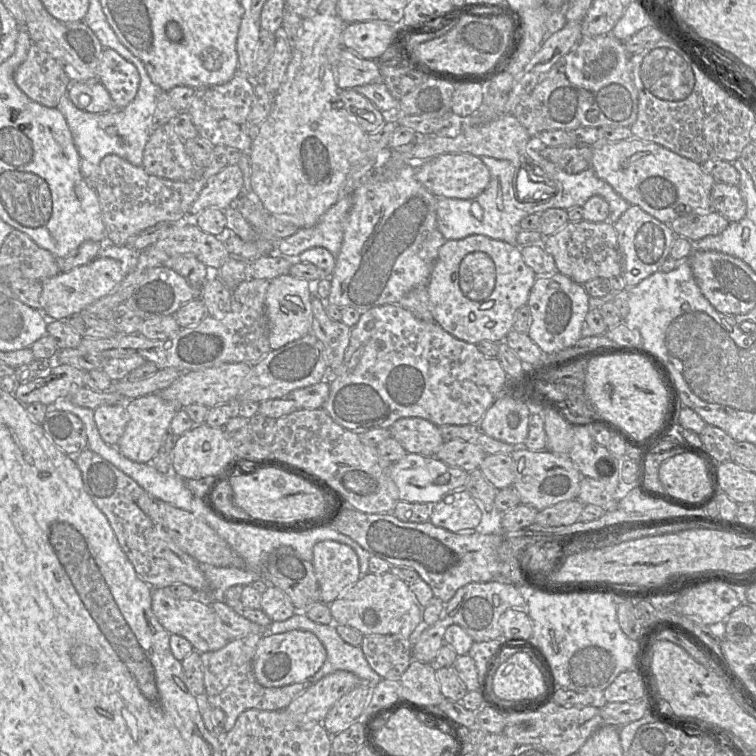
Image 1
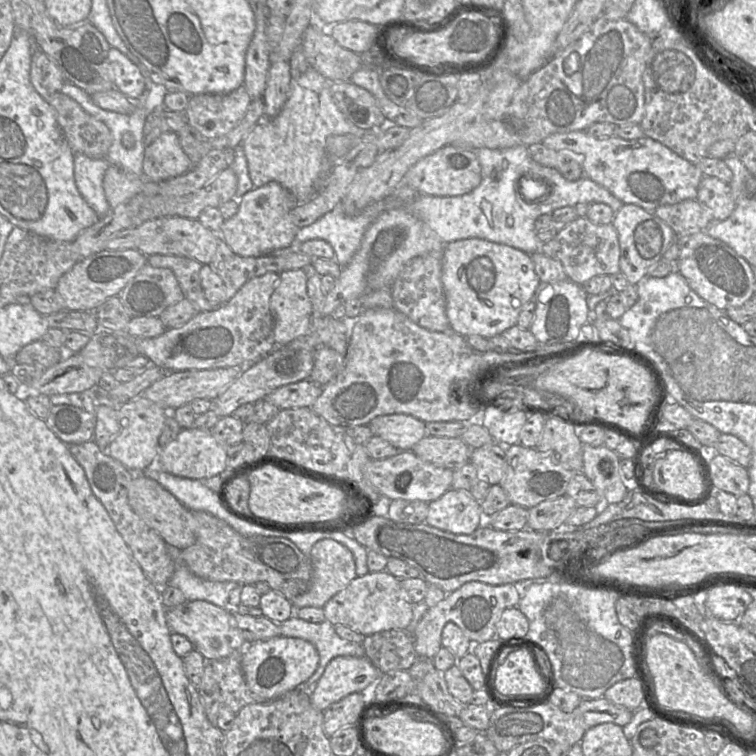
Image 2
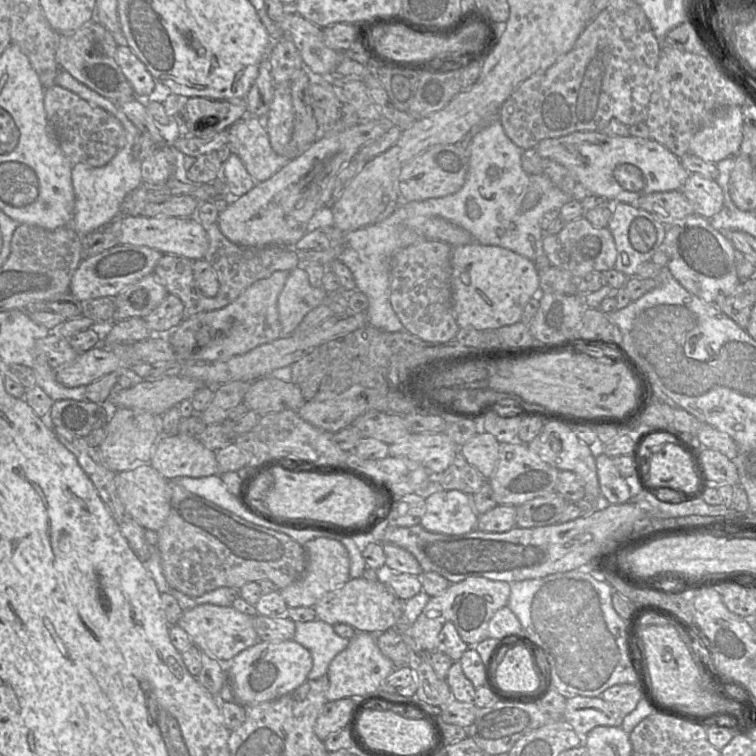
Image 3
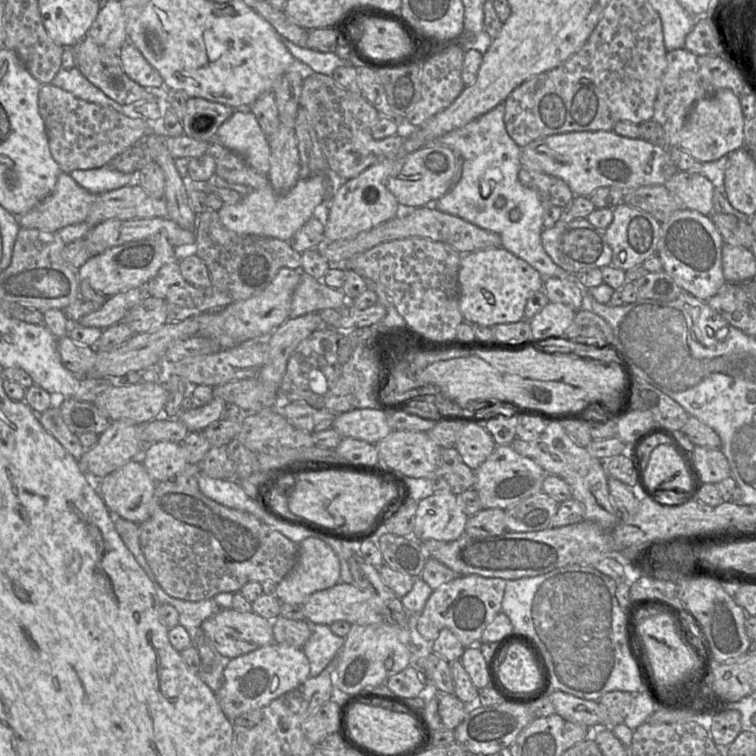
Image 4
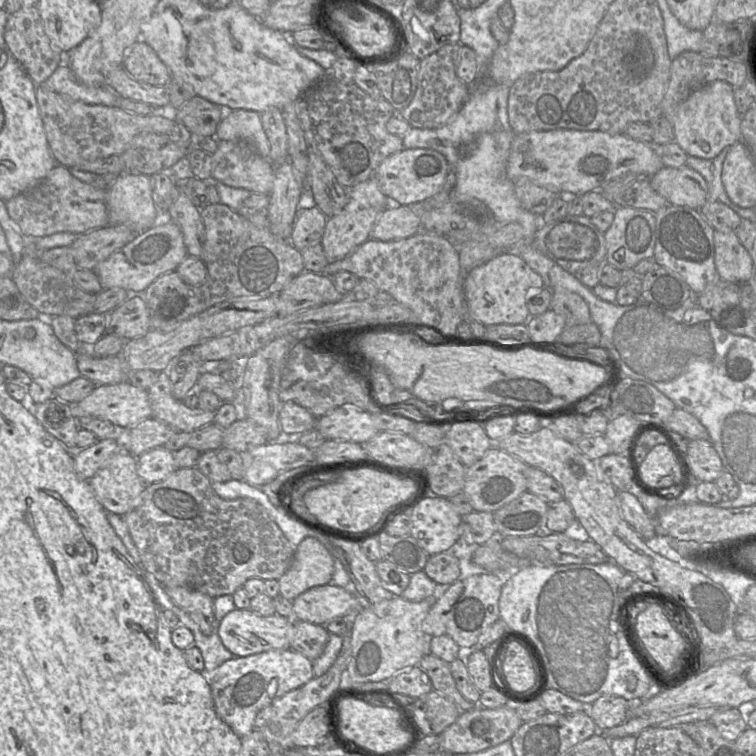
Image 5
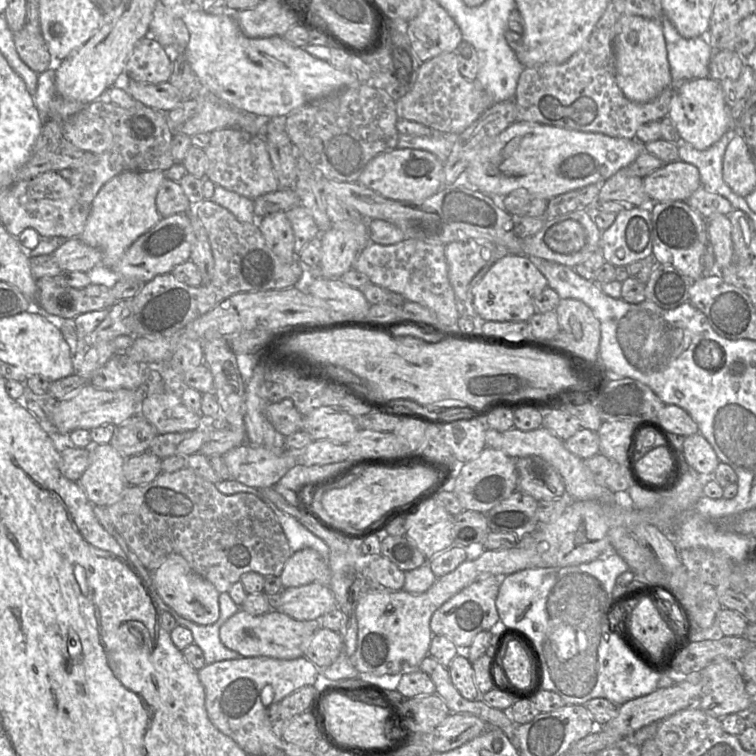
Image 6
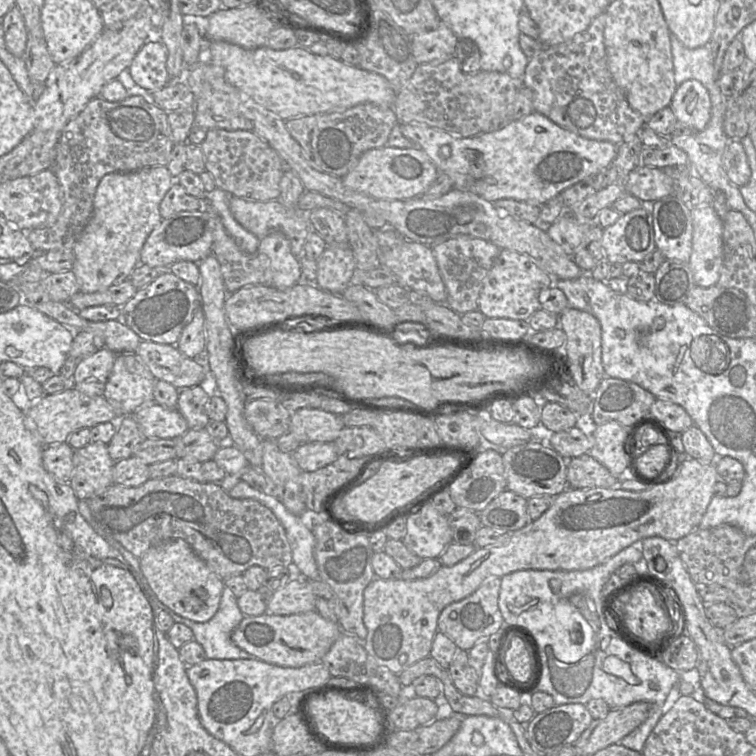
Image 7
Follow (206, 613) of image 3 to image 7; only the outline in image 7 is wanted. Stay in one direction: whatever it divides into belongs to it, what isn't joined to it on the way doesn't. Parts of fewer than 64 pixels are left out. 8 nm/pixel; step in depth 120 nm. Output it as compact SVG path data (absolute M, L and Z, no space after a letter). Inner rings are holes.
M316 610L292 615L265 612L258 616L245 616L232 632L231 640L261 661L295 668L320 661L342 632L338 622L326 620Z

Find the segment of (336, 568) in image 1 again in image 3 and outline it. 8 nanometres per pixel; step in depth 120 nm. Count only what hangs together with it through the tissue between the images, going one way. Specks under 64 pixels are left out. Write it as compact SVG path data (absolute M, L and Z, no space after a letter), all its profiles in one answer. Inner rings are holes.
M318 537L303 546L307 555L307 567L300 579L278 590L288 607L313 607L329 592L343 586L350 578L350 558L344 545L336 539Z

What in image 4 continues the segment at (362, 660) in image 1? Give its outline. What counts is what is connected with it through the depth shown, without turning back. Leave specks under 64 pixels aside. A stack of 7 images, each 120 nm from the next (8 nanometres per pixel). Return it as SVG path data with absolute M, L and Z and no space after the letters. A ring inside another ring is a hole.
M311 624L311 635L303 645L303 651L310 662L310 677L319 675L338 655L345 637L334 634L329 625Z

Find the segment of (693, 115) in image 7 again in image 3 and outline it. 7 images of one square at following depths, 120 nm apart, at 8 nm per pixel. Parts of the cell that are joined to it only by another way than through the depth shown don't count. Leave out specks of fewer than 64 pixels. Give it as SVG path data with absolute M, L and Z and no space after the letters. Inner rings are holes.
M728 106L712 113L710 121L702 126L692 137L689 145L689 153L693 154L705 162L713 164L735 157L740 152L743 139L743 114L739 106Z

